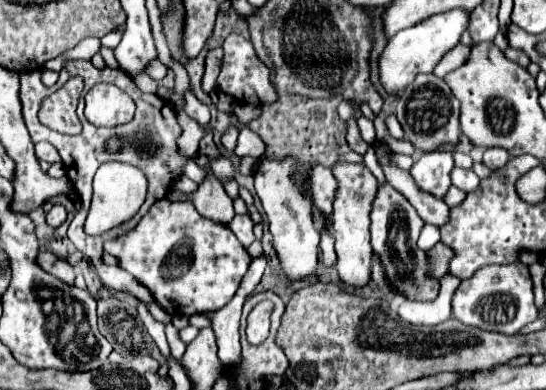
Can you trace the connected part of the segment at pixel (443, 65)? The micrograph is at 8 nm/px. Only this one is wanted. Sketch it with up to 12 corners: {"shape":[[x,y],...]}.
{"shape":[[456,47],[436,65],[434,73],[444,77],[468,59],[470,47]]}

